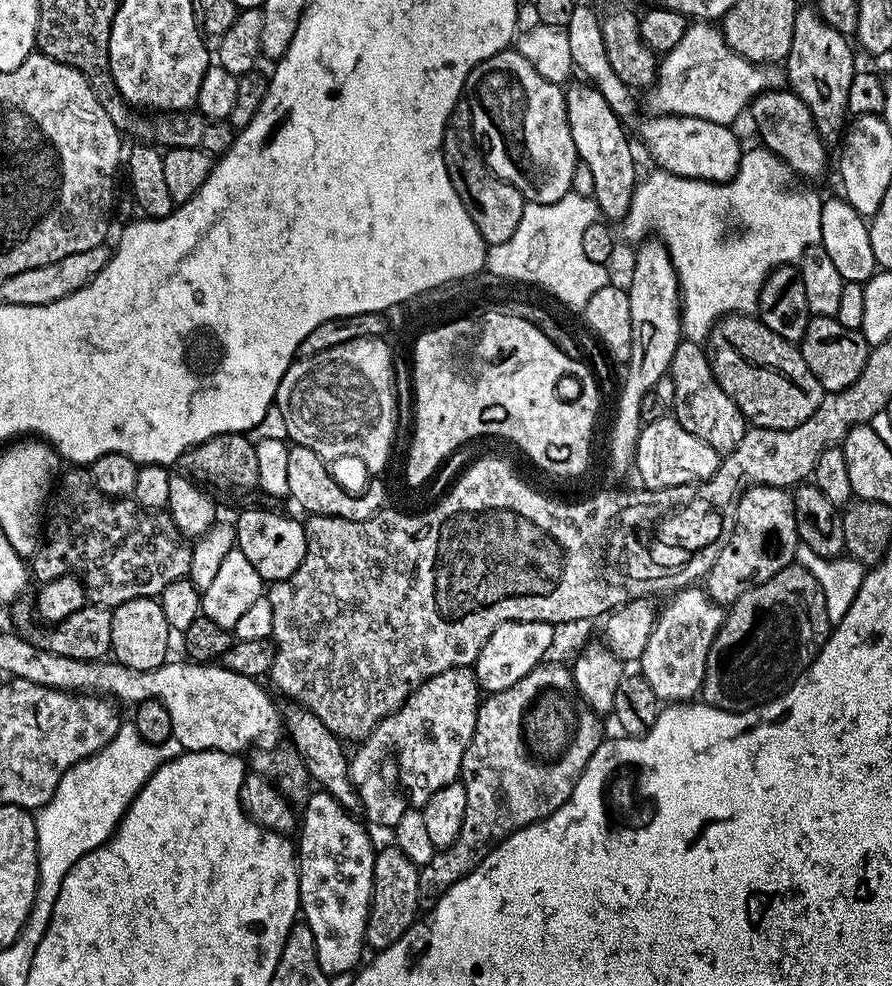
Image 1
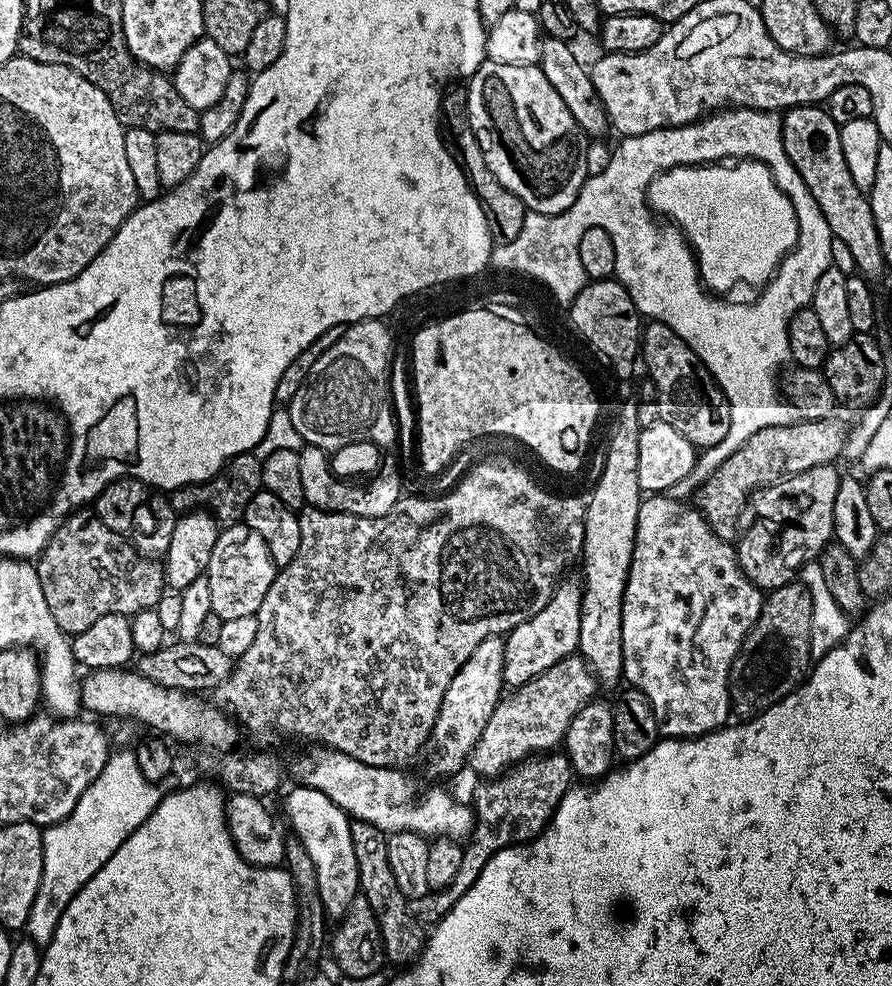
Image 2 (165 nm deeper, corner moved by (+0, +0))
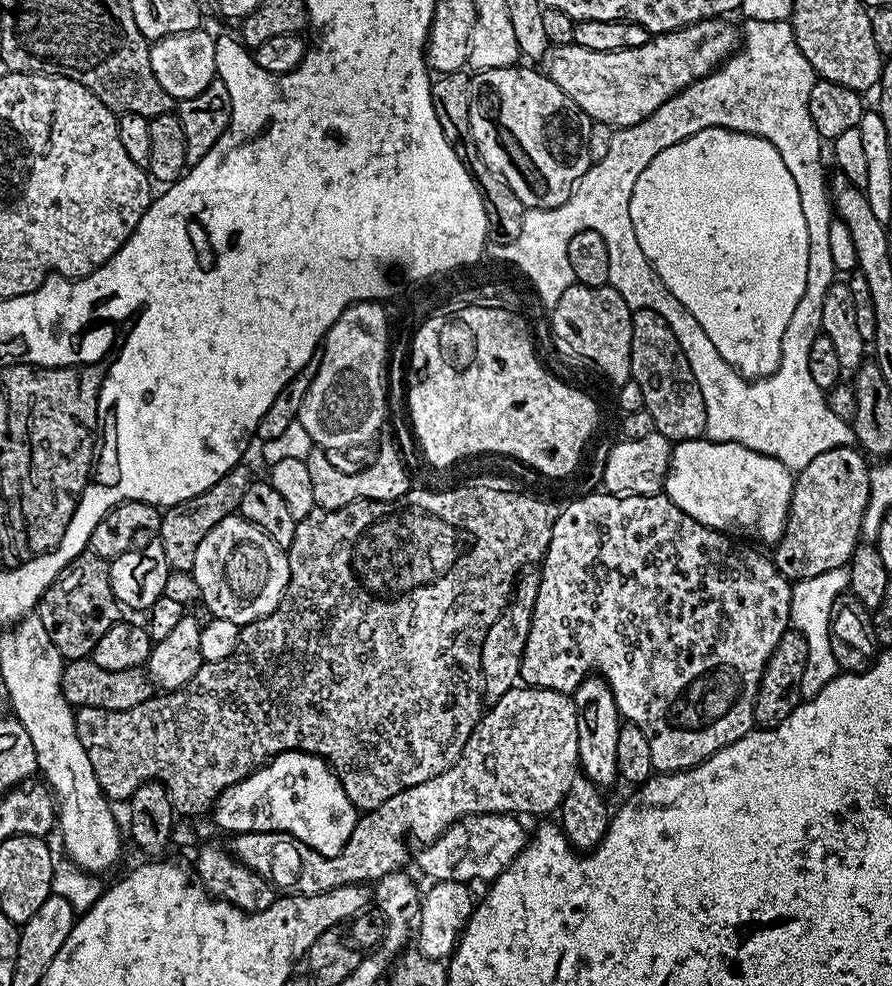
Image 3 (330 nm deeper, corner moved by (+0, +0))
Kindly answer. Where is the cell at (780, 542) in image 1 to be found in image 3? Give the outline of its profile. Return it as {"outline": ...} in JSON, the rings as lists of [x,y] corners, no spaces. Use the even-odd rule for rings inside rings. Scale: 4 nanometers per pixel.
{"outline":[[[849,446],[826,450],[818,454],[814,462],[810,462],[810,466],[799,469],[795,473],[784,537],[774,548],[776,568],[789,582],[814,578],[818,574],[826,574],[826,570],[838,570],[851,561],[856,545],[862,540],[860,531],[862,530],[863,514],[867,510],[870,498],[871,474],[869,469],[870,464],[865,453]]]}

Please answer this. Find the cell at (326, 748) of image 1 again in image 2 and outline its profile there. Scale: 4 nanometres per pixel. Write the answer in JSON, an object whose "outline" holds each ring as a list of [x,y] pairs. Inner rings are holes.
{"outline":[[[352,820],[350,826],[350,842],[354,842],[354,858],[358,858],[359,895],[370,902],[370,910],[374,910],[374,918],[378,922],[378,930],[384,947],[384,959],[389,965],[407,966],[415,962],[424,949],[426,929],[414,918],[410,918],[408,897],[398,890],[398,882],[394,879],[394,869],[390,867],[388,853],[388,836],[370,822]]]}

